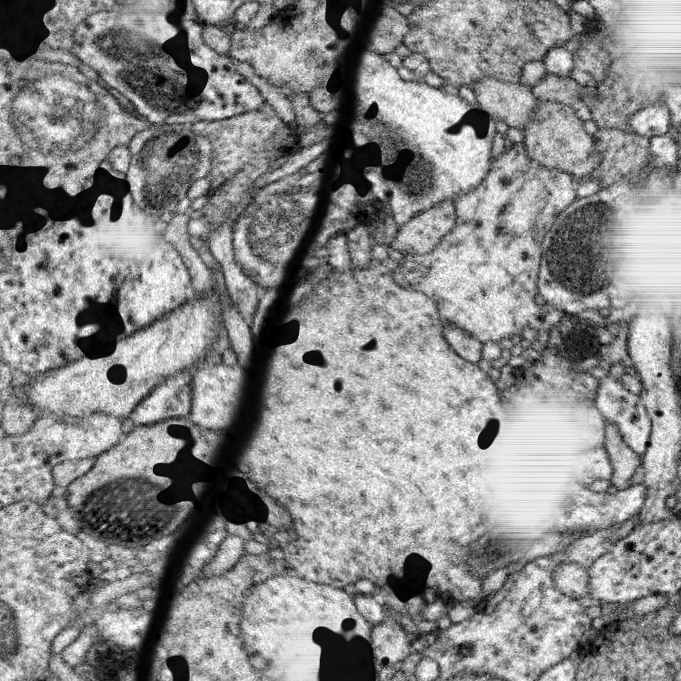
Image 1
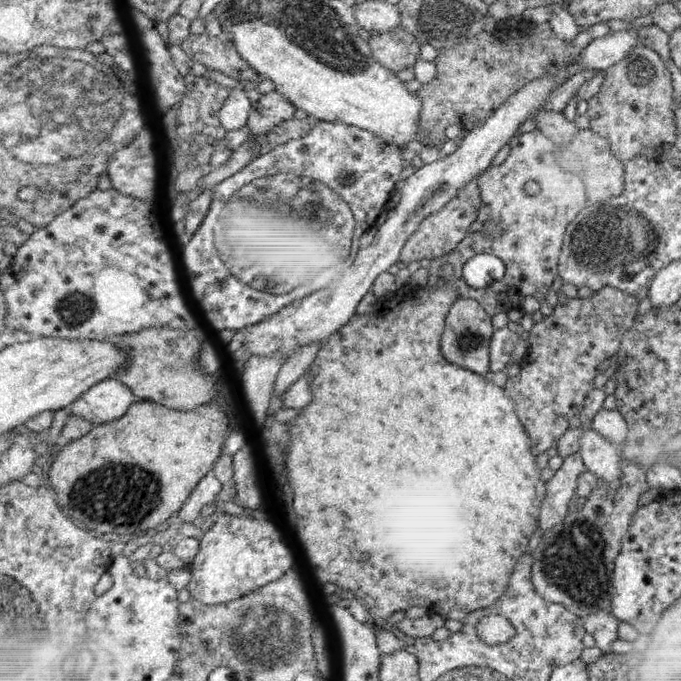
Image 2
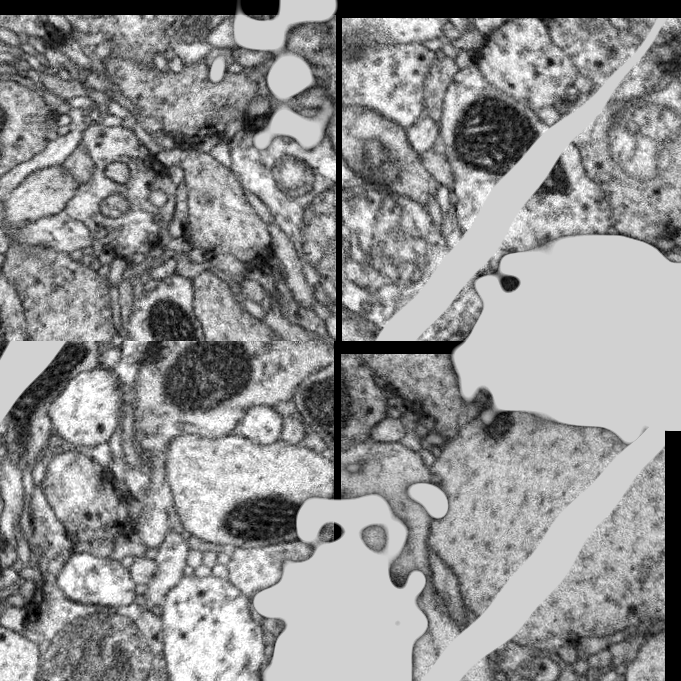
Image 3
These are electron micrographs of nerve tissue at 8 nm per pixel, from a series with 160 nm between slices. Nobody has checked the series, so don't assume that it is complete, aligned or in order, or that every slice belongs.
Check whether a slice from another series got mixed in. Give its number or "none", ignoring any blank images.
none

